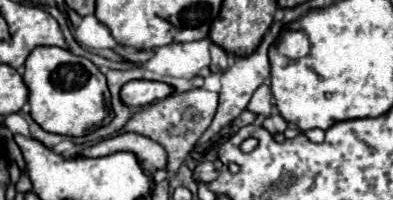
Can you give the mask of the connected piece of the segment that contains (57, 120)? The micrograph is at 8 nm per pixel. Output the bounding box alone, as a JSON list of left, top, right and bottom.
[24,47,106,137]

